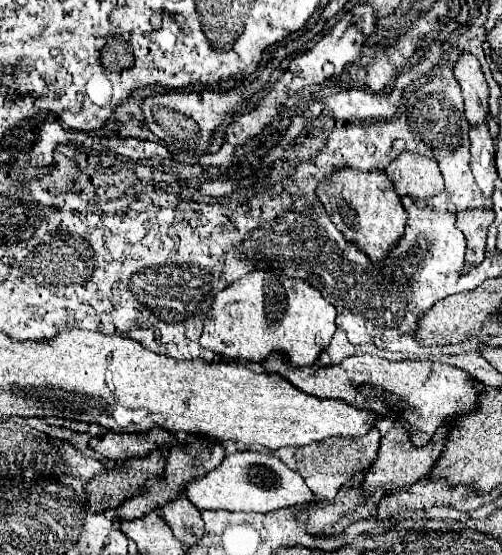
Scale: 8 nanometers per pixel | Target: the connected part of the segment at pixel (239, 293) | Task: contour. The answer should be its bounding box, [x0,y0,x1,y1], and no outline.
[200,270,334,368]

